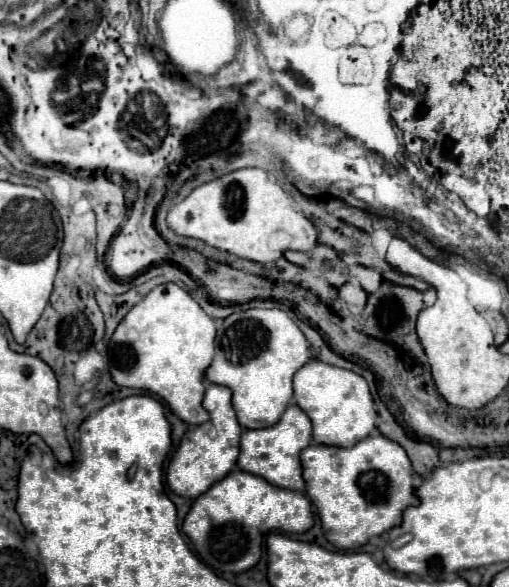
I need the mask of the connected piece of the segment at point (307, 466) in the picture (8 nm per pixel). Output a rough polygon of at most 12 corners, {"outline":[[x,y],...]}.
{"outline":[[381,433],[301,451],[307,495],[339,549],[419,503],[405,449]]}

